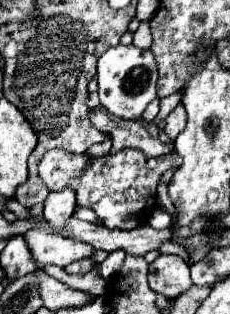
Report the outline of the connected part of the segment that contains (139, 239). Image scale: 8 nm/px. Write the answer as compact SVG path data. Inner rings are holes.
M71 218L61 234L91 244L93 248L101 248L105 252L125 250L131 256L145 256L151 250L159 250L163 242L171 240L169 228L155 230L151 226L139 226L133 230L109 230L101 224L81 222L77 218Z

